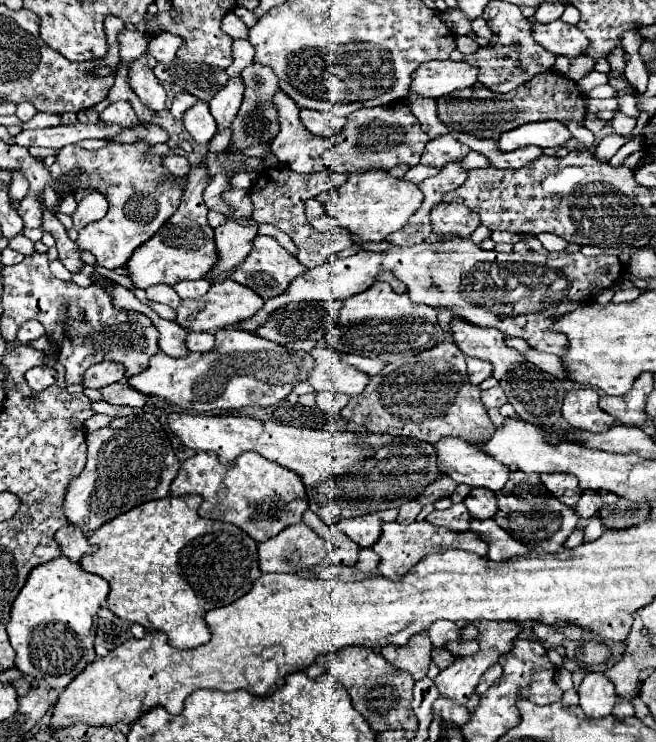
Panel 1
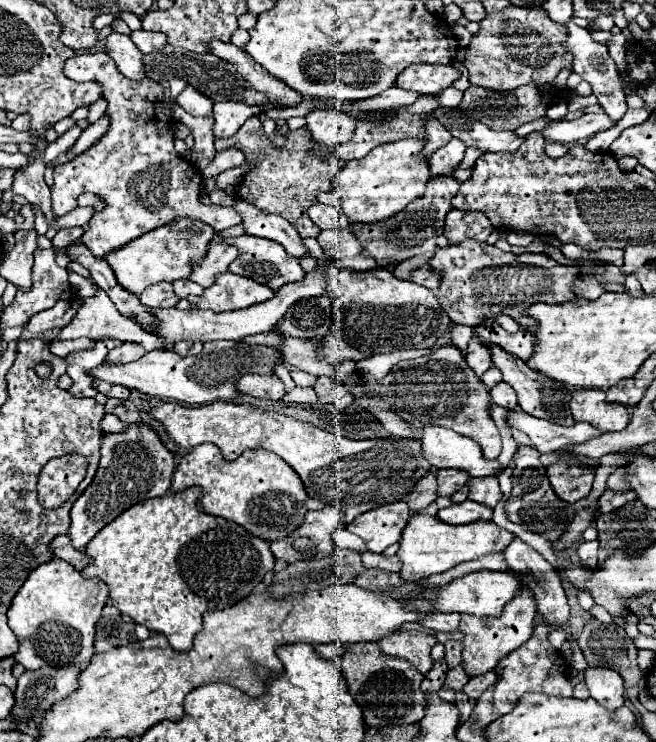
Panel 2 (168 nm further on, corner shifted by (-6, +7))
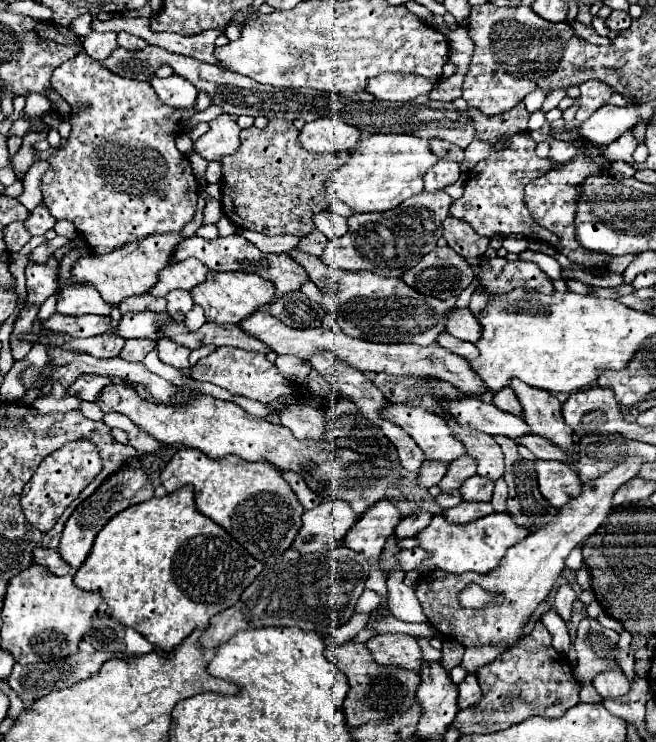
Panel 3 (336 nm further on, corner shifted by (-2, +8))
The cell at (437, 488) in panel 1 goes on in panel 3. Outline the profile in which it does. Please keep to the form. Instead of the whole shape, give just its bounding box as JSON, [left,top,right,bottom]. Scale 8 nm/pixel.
[438,455,476,491]

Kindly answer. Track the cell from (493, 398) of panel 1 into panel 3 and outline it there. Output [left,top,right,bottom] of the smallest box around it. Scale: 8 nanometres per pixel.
[494,387,522,415]

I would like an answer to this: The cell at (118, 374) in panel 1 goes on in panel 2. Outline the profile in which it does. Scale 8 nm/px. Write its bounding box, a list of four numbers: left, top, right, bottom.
[104,344,146,364]

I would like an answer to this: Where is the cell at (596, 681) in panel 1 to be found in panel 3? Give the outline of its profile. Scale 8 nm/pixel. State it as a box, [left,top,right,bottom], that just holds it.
[592,669,630,697]

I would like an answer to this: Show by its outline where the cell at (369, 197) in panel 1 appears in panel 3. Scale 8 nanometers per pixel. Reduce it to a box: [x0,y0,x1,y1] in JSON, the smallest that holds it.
[326,135,436,213]

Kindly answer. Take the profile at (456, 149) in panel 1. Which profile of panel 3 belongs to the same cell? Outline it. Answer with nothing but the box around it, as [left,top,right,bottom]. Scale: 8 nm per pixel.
[424,161,460,193]

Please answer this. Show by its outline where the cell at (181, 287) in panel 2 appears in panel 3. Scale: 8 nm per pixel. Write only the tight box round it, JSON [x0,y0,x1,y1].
[166,289,192,321]

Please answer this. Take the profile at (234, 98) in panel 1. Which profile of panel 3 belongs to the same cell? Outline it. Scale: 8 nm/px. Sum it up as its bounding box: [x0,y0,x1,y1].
[194,113,240,163]

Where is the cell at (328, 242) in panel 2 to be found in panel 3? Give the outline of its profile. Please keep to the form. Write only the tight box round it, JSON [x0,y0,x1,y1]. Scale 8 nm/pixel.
[294,231,328,255]

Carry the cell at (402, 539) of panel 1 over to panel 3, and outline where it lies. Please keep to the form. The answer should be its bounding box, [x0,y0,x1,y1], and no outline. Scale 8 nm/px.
[416,513,530,575]

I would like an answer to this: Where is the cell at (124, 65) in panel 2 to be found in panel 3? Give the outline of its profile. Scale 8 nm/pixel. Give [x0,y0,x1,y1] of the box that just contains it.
[82,33,118,61]

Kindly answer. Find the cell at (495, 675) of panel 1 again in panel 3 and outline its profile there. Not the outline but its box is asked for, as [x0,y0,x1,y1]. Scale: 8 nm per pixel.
[458,675,480,709]

